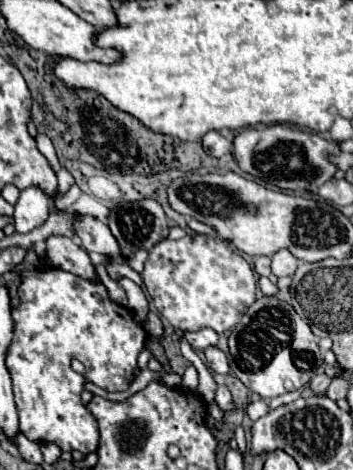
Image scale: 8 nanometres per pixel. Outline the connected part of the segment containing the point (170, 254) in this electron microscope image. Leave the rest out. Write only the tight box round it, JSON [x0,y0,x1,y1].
[144,233,258,333]

